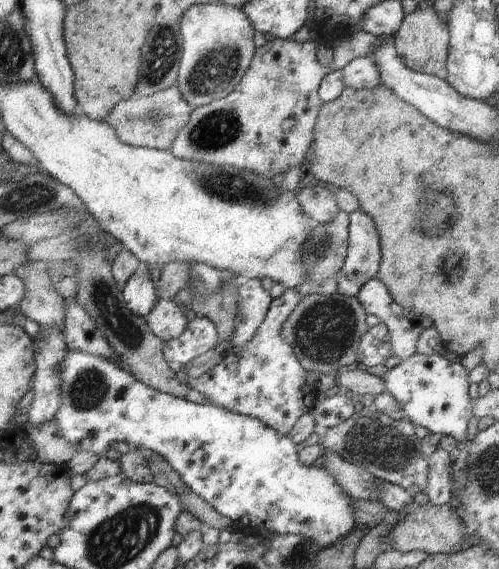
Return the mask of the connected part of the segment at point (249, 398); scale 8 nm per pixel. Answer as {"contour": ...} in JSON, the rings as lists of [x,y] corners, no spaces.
{"contour":[[[286,289],[280,298],[273,299],[266,320],[256,332],[256,336],[253,336],[245,347],[232,347],[232,350],[228,350],[226,358],[214,370],[210,370],[192,383],[195,390],[201,392],[212,404],[218,404],[232,412],[252,416],[276,432],[290,435],[300,417],[307,412],[312,412],[315,402],[320,397],[316,391],[316,382],[320,374],[308,372],[308,369],[304,368],[299,357],[296,356],[295,348],[288,344],[283,335],[284,322],[300,306],[304,297],[300,296],[296,289]]]}

